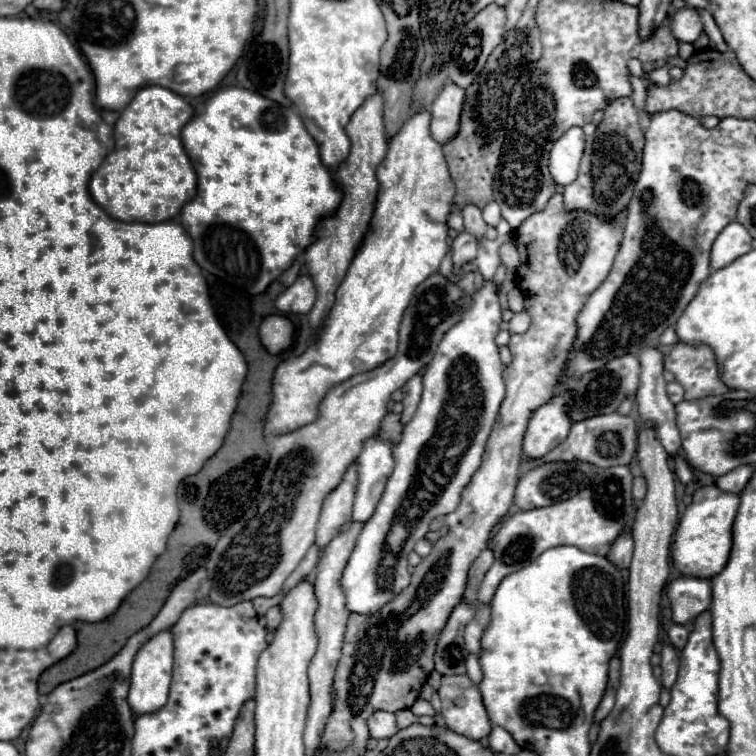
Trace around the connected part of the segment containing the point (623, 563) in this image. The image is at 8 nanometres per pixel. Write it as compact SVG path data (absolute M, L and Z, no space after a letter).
M621 533L613 543L611 551L607 553L607 559L613 561L617 567L627 569L631 563L631 555L633 555L633 539L629 533Z

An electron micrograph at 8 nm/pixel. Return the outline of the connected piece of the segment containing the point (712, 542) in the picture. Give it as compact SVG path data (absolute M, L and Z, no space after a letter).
M705 485L693 493L691 505L679 519L671 549L673 565L681 571L681 575L699 575L711 579L725 567L731 551L731 527L739 509L737 499L737 493L721 491L717 485Z

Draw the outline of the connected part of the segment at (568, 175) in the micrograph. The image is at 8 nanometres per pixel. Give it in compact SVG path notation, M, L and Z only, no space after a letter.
M571 127L555 141L549 157L549 171L557 185L569 185L579 175L579 161L585 151L585 133L581 127Z

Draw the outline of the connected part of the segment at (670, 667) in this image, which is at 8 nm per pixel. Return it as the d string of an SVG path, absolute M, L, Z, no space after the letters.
M665 645L661 651L661 669L663 669L663 685L665 687L673 687L675 679L677 679L677 669L679 669L679 657L677 657L677 649L673 645Z

